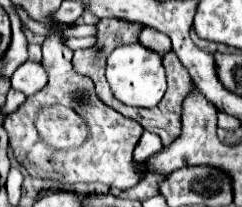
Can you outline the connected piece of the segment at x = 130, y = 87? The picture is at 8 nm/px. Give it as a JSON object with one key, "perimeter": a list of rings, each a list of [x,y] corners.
{"perimeter":[[[140,42],[128,44],[128,46],[118,46],[110,52],[106,60],[106,78],[112,86],[114,96],[130,106],[140,106],[140,108],[154,108],[164,92],[166,92],[166,74],[162,66],[160,54],[152,52],[150,48],[142,46]]]}

